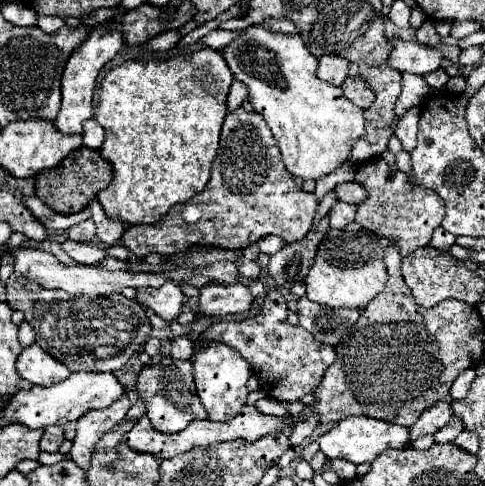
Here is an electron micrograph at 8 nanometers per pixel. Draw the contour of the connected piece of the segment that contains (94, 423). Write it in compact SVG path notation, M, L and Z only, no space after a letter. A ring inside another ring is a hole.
M126 396L120 402L114 402L112 406L108 406L108 410L92 410L84 414L84 418L78 418L76 436L72 440L72 450L68 454L78 468L82 470L90 468L96 442L104 436L104 432L108 432L114 424L118 424L126 416L130 406L132 404Z

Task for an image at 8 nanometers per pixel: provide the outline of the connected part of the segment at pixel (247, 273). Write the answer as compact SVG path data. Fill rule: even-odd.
M244 256L238 258L234 264L236 264L236 268L238 268L238 274L244 276L244 278L258 278L258 276L260 276L260 268L258 268L254 262L246 260Z

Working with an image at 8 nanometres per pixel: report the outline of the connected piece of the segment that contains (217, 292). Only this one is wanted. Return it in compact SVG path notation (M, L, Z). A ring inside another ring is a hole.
M242 284L200 288L200 310L212 316L242 314L242 312L248 312L252 304L254 304L254 296Z

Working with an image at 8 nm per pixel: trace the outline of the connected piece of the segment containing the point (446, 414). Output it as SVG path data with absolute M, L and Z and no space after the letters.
M440 404L440 406L432 406L432 410L426 410L418 422L414 426L410 426L412 432L412 440L418 440L426 434L436 434L438 430L442 430L448 420L452 418L452 408L450 404Z

